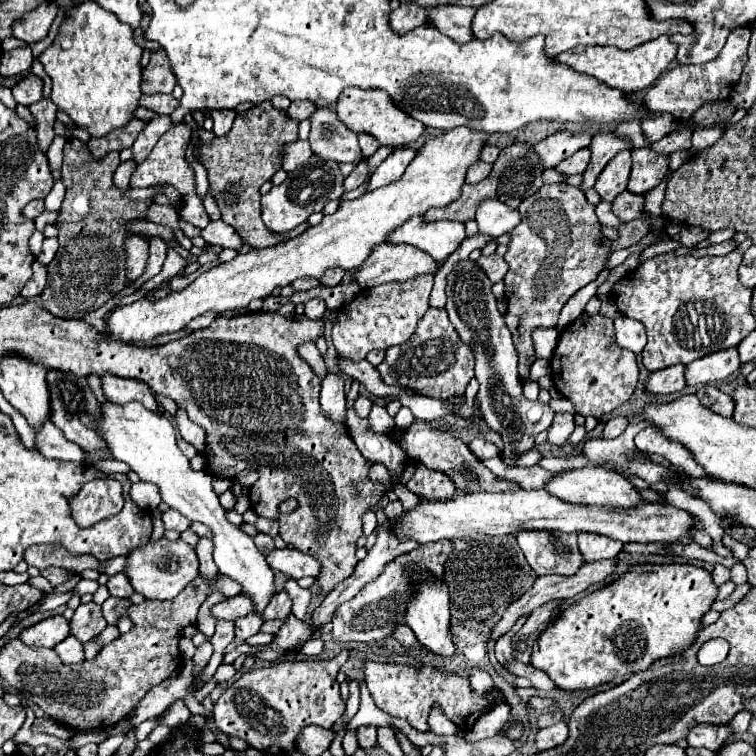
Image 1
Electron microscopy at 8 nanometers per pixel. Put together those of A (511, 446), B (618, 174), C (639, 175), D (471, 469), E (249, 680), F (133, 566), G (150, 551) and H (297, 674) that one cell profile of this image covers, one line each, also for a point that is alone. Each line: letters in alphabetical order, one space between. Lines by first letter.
A
B
C
D
E H
F G

